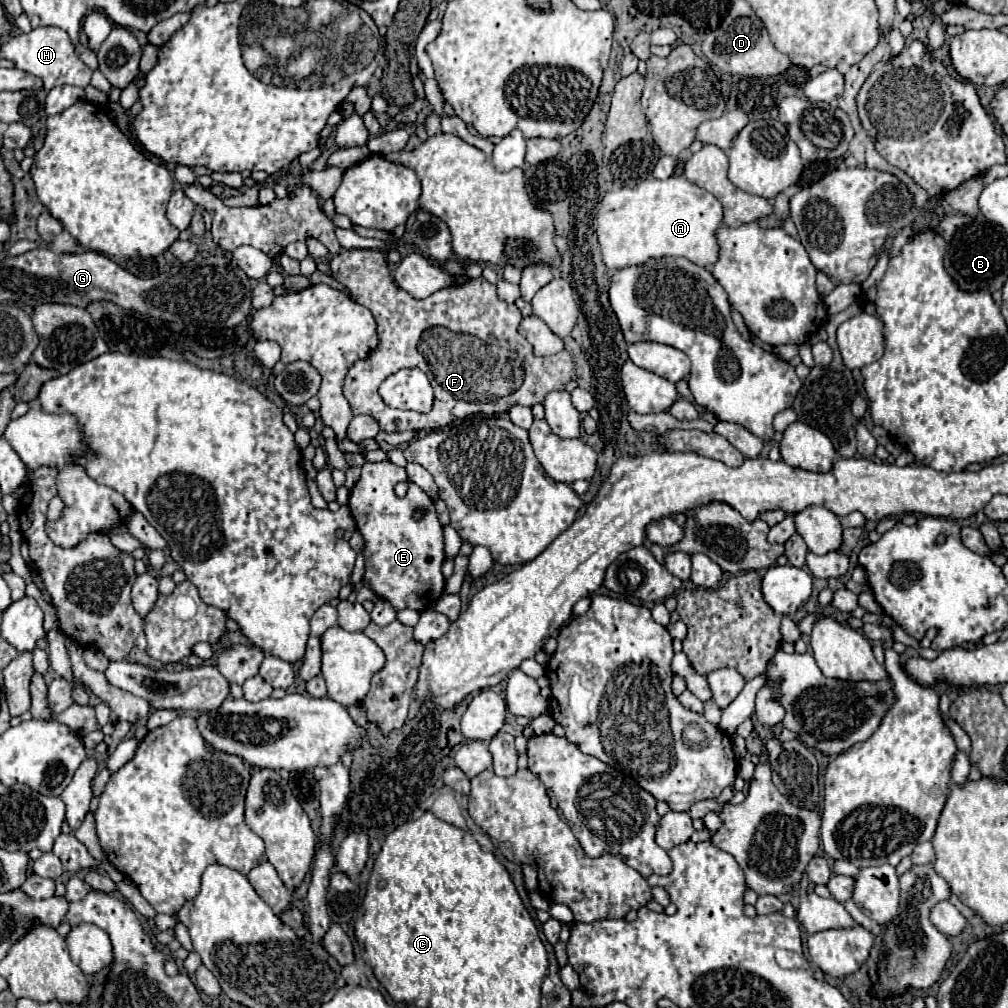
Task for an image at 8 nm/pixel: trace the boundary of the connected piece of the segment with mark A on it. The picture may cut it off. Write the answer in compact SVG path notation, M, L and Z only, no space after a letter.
M671 176L667 180L647 178L641 184L618 187L603 196L597 212L597 236L605 266L613 270L643 264L649 258L663 258L663 256L683 256L693 264L713 266L719 254L715 232L721 226L721 220L723 220L723 206L719 204L719 200L705 188L689 182L685 176Z

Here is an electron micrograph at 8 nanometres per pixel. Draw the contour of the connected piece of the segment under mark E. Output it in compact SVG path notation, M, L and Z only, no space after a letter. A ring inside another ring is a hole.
M389 460L375 464L365 462L361 478L351 490L349 508L357 522L357 530L365 538L365 580L369 582L371 590L377 596L389 600L395 610L411 608L421 612L435 606L445 586L445 578L441 574L441 564L445 560L443 526L437 520L433 500L417 484L407 480L407 496L395 496L393 488L399 480L407 480L407 474L403 468L391 464ZM415 508L427 508L425 518L419 522L413 520Z

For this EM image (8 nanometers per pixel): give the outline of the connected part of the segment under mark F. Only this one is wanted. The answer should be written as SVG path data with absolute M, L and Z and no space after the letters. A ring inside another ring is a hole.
M341 250L335 254L329 262L332 276L345 286L345 292L365 308L369 308L377 320L377 334L379 334L379 346L369 354L365 360L357 362L343 384L343 394L351 404L353 414L369 414L375 418L383 432L405 432L405 430L417 430L417 432L431 432L448 426L451 418L465 418L469 414L503 414L511 406L533 406L541 404L545 394L551 390L563 390L569 380L575 378L575 366L571 360L571 354L567 350L561 350L553 356L537 358L531 350L531 344L519 334L519 318L521 312L515 304L507 304L497 298L495 286L489 284L483 276L471 278L463 284L453 284L447 288L441 288L439 292L415 300L409 292L403 292L391 276L389 264L385 260L383 250ZM401 368L419 368L427 374L433 386L433 408L427 414L411 412L411 410L397 410L387 406L379 396L379 384L391 376L393 372L399 372Z

